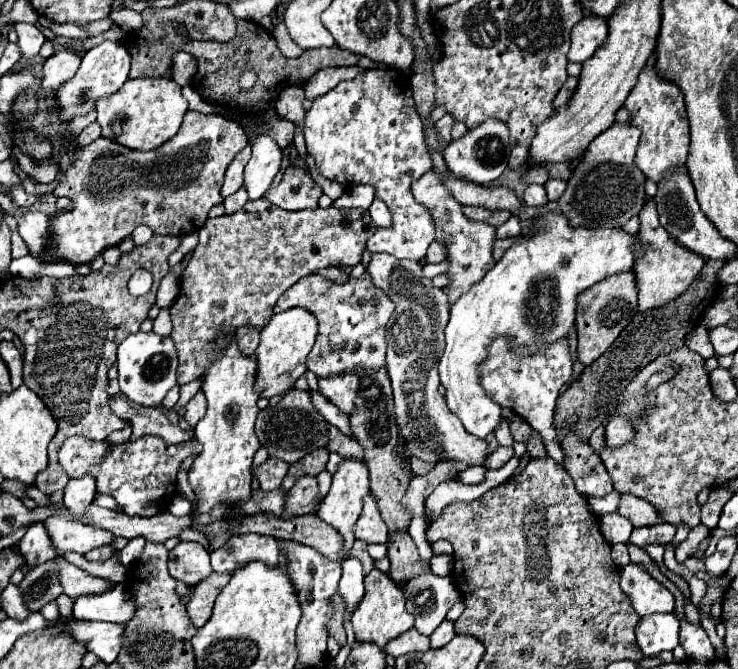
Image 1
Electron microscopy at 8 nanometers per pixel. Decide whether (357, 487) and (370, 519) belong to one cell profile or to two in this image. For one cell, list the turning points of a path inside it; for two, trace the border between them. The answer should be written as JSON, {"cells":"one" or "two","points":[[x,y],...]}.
{"cells":"two","points":[[356,540],[354,534],[354,526],[355,523],[359,520],[359,517],[361,516],[363,508],[363,499],[366,498],[368,494],[370,494]]}

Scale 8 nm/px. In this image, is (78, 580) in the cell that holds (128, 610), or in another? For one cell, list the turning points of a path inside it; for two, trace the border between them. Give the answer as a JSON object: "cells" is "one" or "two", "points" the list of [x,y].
{"cells":"two","points":[[75,600],[78,599],[80,596],[85,595],[102,595],[103,593],[107,593],[107,591],[111,589]]}

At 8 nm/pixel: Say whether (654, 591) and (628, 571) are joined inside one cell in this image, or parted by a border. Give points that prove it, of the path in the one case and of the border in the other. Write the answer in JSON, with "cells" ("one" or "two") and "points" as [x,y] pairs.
{"cells":"one","points":[[641,581]]}

